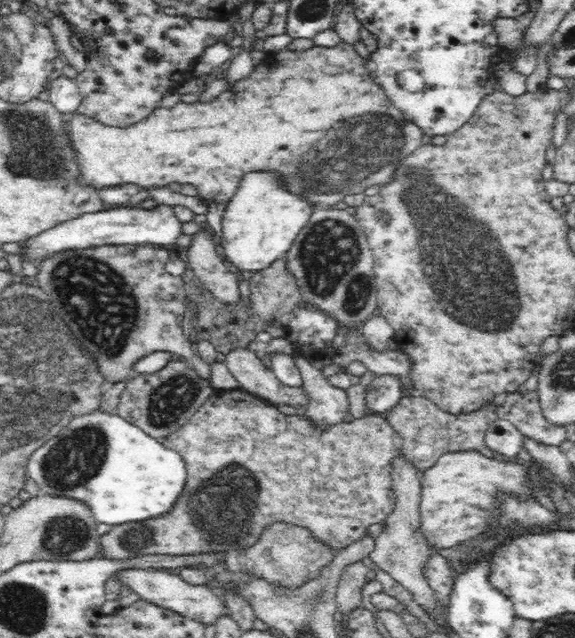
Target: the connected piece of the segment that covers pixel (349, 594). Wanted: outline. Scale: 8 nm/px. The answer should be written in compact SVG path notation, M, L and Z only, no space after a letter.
M361 561L346 565L341 572L336 589L336 602L337 609L343 613L343 619L351 610L361 606L361 588L371 575L371 571Z

